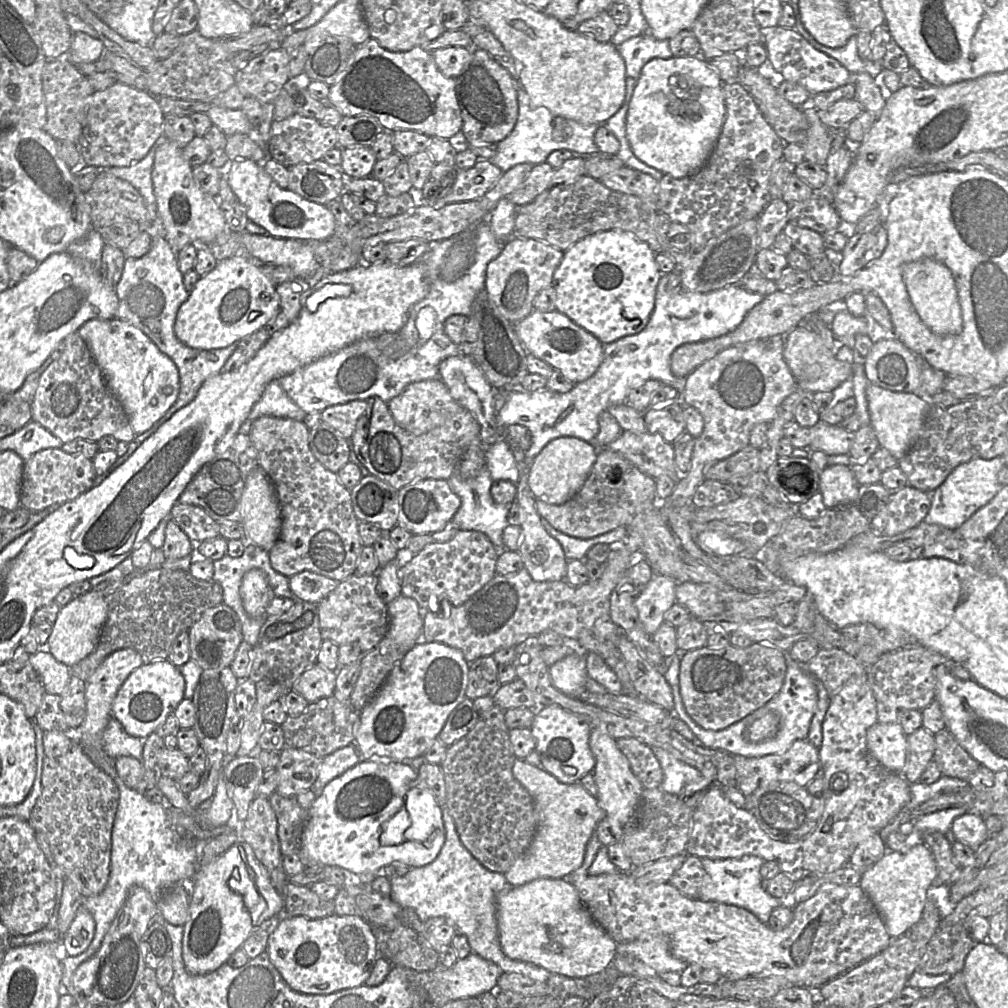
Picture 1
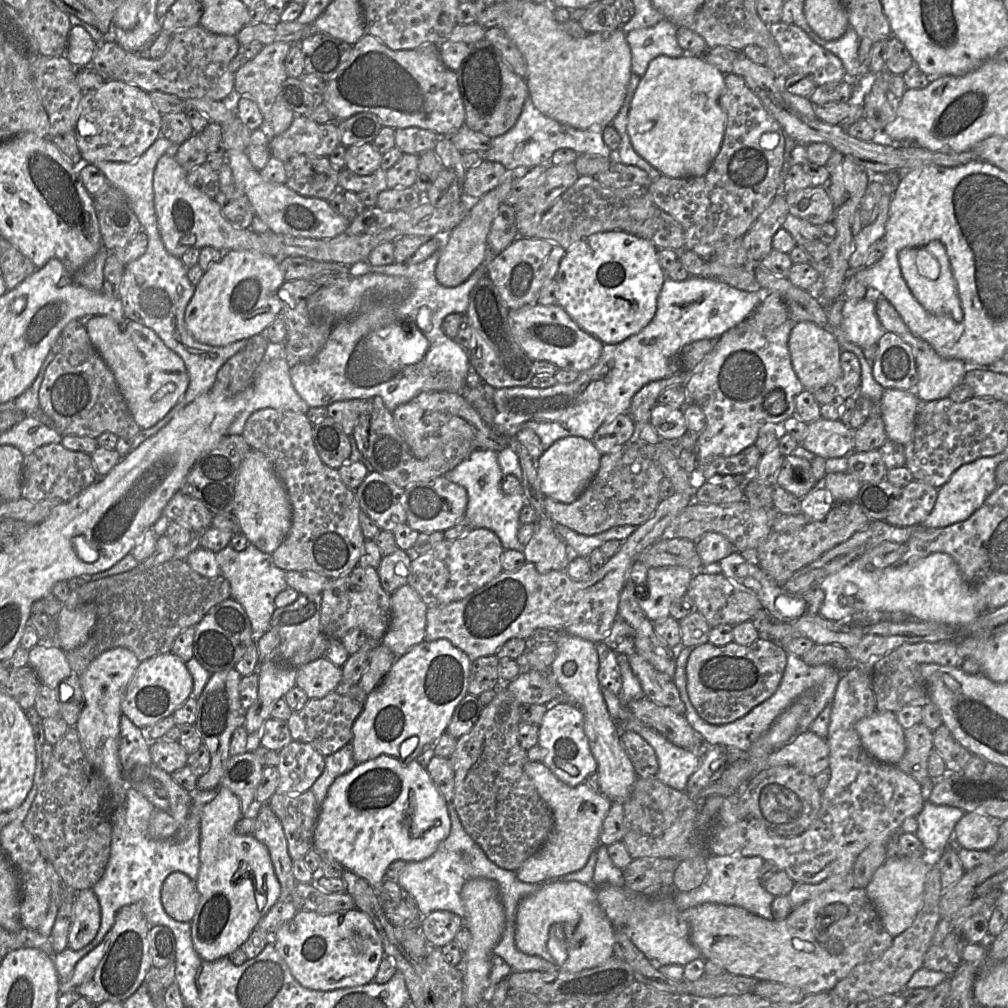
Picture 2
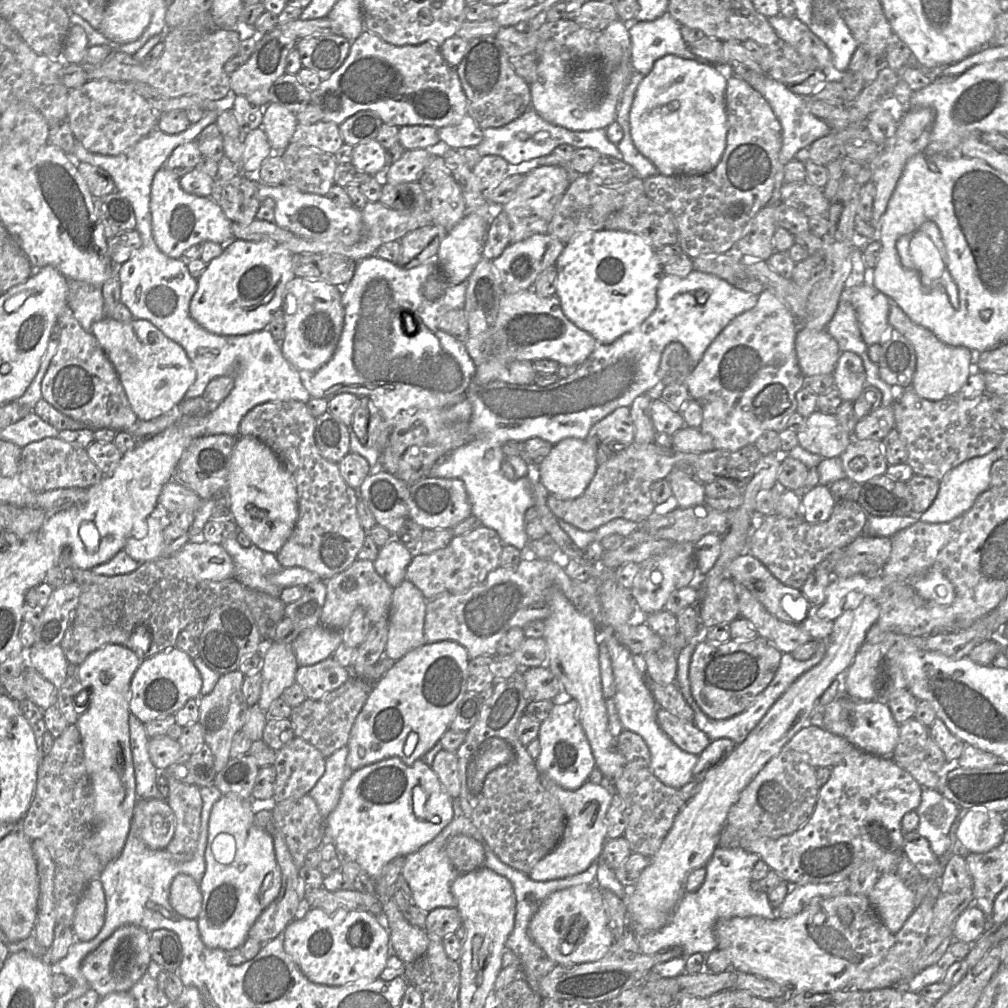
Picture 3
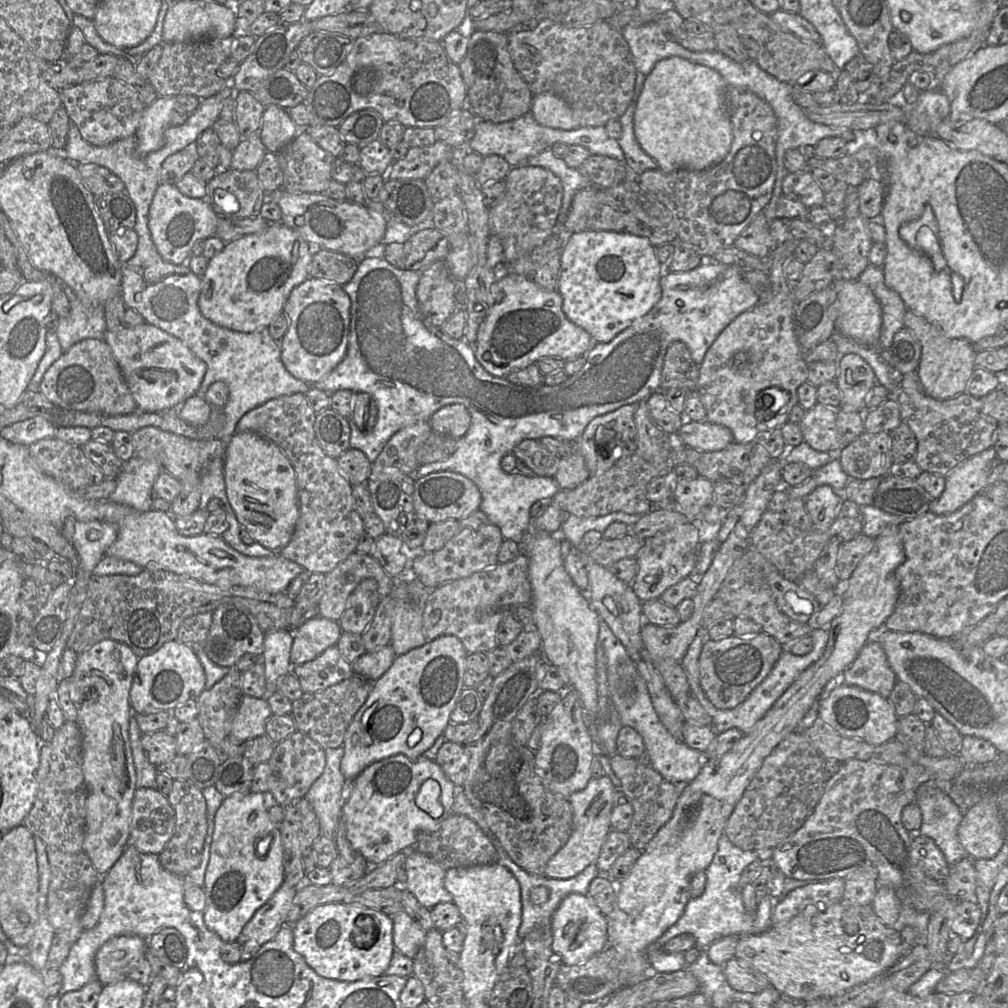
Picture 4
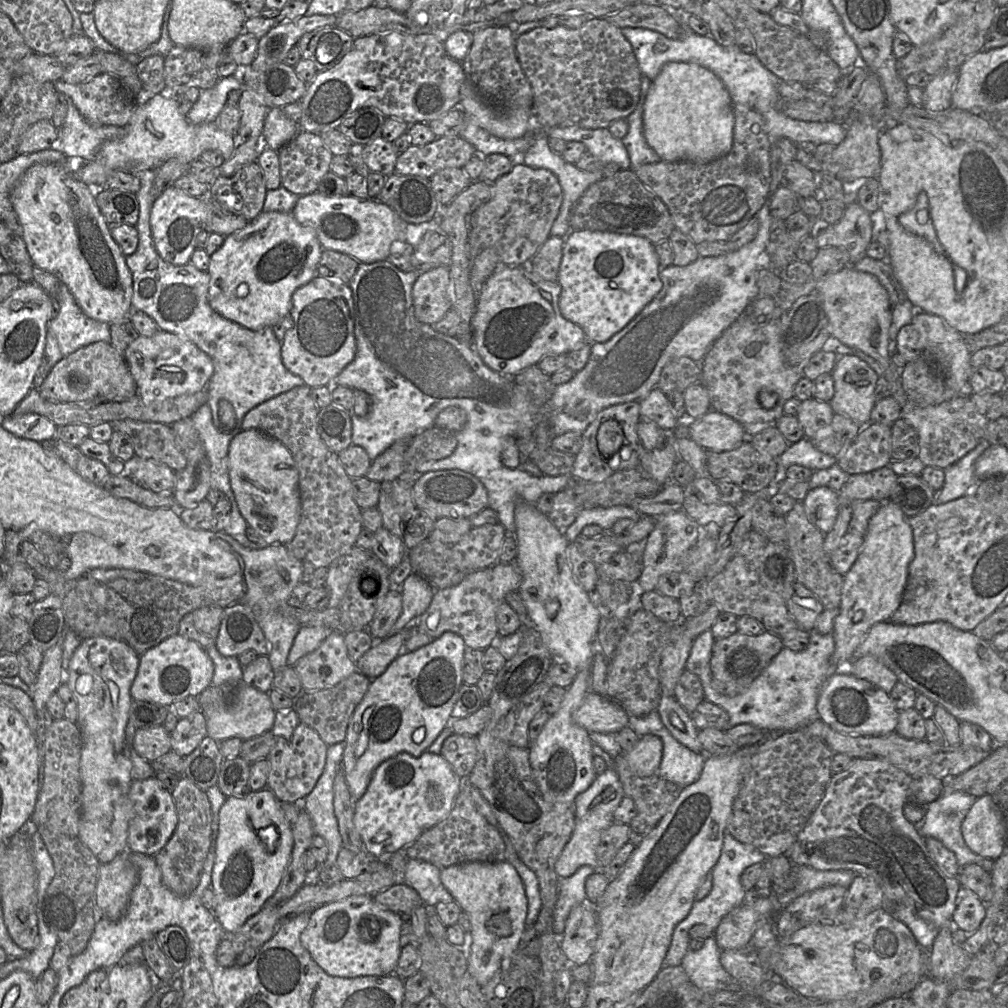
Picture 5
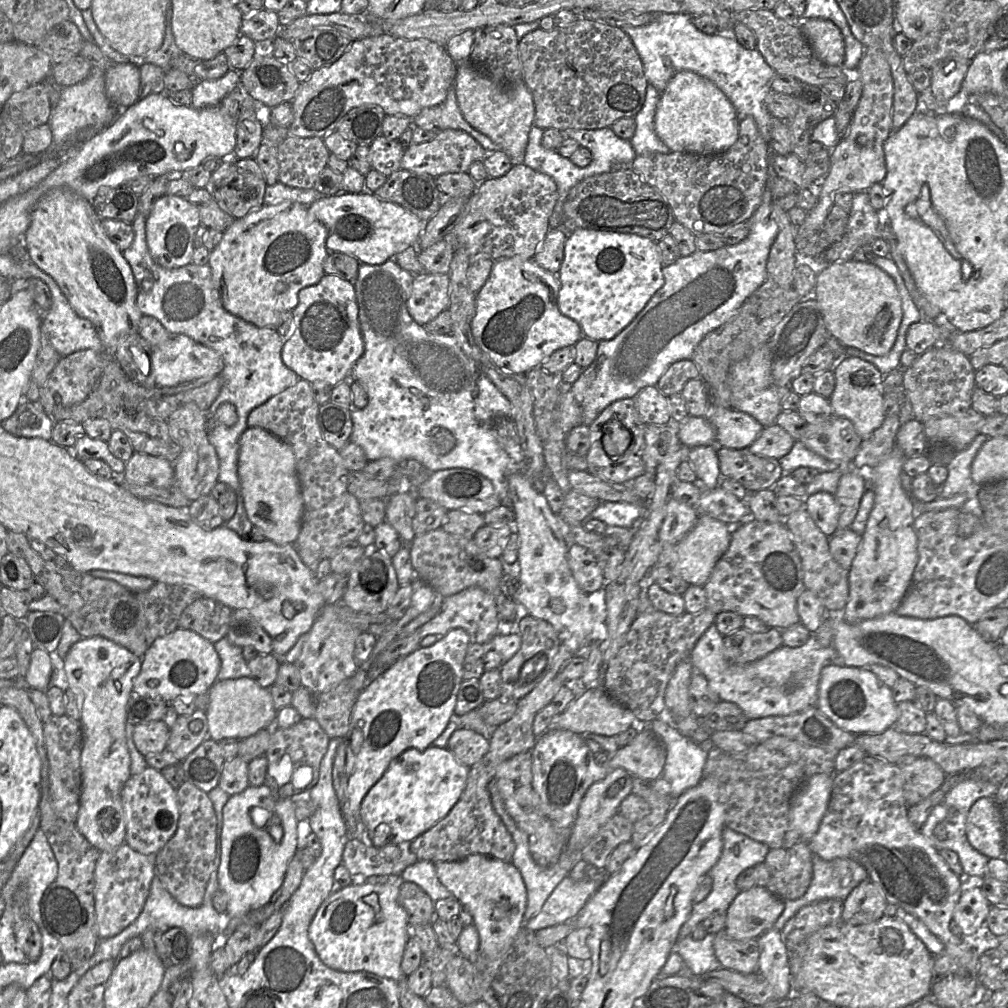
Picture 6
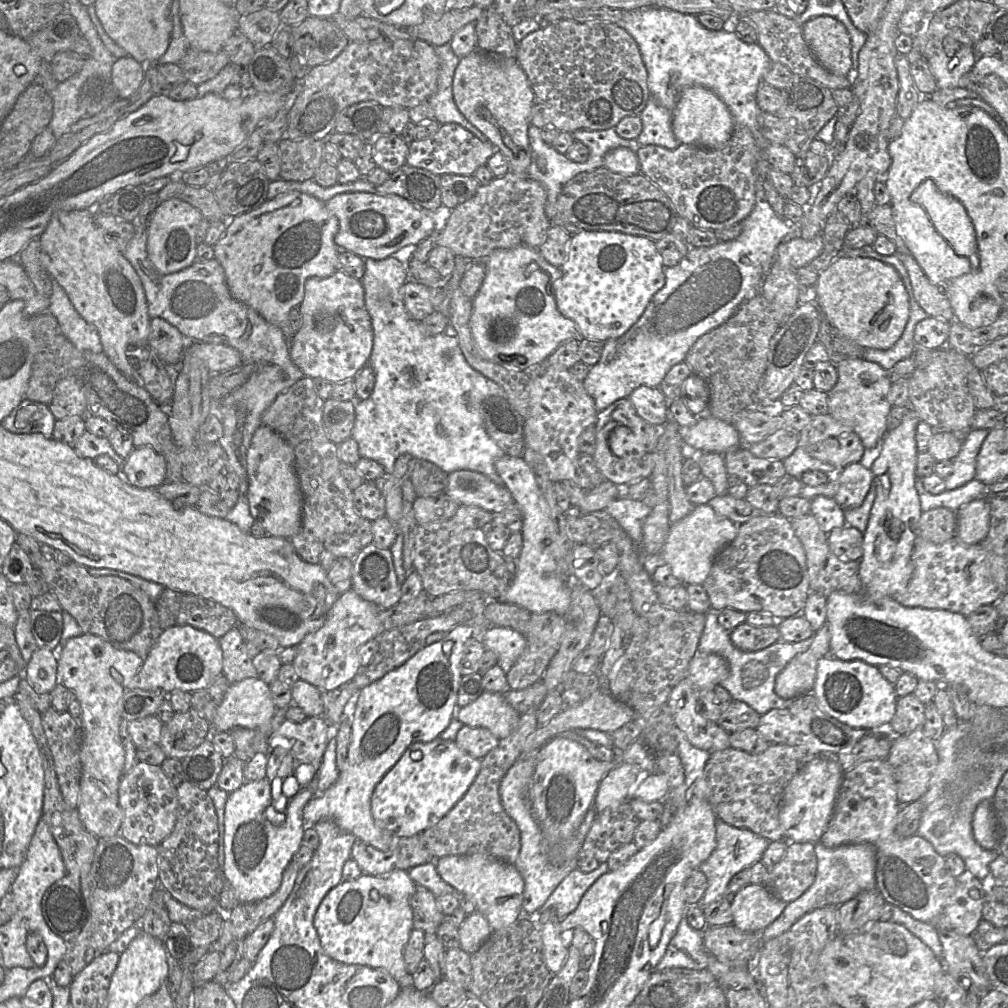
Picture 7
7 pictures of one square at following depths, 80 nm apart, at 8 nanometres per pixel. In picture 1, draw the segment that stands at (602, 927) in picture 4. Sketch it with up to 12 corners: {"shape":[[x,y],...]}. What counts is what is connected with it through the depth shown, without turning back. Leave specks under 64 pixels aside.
{"shape":[[538,878],[496,895],[513,959],[580,978],[615,940],[573,883]]}

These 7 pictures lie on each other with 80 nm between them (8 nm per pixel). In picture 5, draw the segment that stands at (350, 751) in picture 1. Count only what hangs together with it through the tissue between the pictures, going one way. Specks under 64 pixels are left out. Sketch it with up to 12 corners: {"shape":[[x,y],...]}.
{"shape":[[345,740],[328,745],[312,791],[299,803],[327,844],[320,867],[336,865],[342,848],[334,780]]}

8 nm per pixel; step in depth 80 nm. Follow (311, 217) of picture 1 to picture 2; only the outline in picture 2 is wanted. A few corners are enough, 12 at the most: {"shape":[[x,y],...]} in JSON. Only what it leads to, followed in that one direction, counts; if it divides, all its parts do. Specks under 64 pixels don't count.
{"shape":[[225,151],[233,185],[271,232],[331,239],[351,222],[328,200],[264,179]]}

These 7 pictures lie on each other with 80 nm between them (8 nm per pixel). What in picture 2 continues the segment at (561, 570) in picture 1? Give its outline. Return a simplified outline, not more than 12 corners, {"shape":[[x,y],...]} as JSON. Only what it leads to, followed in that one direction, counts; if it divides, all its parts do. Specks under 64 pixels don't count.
{"shape":[[537,518],[522,551],[540,574],[566,570],[571,551]]}

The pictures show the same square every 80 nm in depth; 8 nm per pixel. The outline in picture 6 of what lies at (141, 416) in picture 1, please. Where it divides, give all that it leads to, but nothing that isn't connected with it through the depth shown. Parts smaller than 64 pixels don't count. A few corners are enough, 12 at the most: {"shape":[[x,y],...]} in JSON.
{"shape":[[184,334],[151,347],[154,387],[221,373],[219,353]]}

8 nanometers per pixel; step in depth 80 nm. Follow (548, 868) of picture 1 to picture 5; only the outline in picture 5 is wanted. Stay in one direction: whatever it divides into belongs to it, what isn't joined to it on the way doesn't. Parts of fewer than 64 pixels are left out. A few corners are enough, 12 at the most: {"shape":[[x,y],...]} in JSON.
{"shape":[[608,768],[574,801],[575,825],[558,877],[598,866],[596,849],[625,796]]}

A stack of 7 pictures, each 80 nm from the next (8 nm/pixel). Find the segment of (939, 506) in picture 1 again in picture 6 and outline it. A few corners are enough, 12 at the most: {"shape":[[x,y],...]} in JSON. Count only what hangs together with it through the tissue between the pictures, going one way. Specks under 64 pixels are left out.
{"shape":[[979,433],[954,454],[939,497],[951,497],[974,485],[972,462],[987,439]]}

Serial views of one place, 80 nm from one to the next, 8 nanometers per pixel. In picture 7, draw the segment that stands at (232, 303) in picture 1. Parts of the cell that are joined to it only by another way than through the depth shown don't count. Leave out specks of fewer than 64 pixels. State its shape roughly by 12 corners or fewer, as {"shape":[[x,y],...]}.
{"shape":[[291,191],[225,219],[236,300],[279,327],[338,271],[338,219]]}

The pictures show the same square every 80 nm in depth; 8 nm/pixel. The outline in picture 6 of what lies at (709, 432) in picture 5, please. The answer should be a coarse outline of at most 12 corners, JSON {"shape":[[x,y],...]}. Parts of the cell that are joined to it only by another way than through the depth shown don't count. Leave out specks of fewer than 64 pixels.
{"shape":[[714,408],[716,446],[748,448],[764,427],[751,415]]}

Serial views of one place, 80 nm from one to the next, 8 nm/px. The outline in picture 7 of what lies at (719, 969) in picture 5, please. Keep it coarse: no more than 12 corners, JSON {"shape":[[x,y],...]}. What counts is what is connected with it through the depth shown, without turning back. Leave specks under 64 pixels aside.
{"shape":[[684,915],[671,942],[700,968],[709,952],[704,931],[693,929]]}

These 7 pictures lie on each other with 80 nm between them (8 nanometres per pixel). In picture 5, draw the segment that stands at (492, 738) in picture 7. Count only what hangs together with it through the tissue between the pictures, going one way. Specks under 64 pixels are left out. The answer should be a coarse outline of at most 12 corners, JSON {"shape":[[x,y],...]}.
{"shape":[[453,733],[440,755],[467,779],[478,758],[476,737]]}

